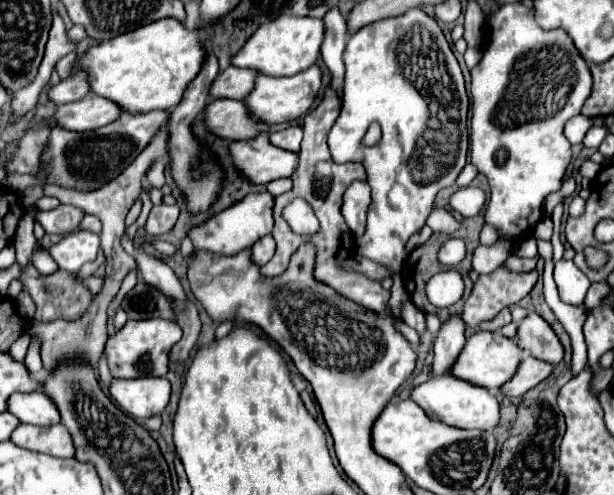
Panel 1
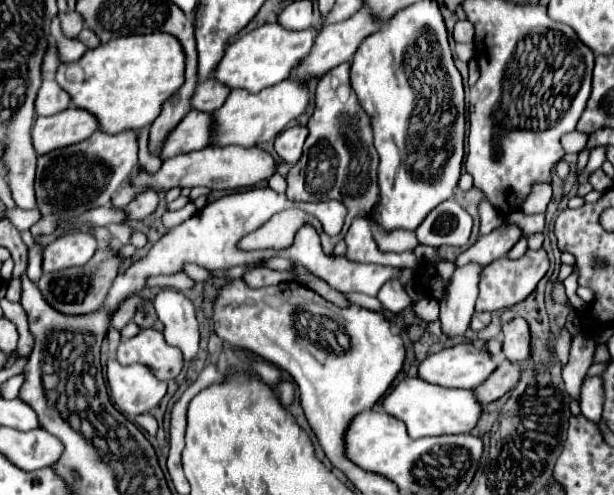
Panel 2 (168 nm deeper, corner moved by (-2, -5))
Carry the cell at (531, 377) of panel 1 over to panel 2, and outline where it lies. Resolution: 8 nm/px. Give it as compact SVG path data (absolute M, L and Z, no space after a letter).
M502 361L494 369L494 375L490 375L490 379L486 379L486 383L480 383L478 387L472 389L478 403L482 403L482 405L492 403L492 401L500 399L502 395L506 395L508 391L512 391L512 387L518 383L520 373L522 373L522 369L518 365L510 365L508 361Z

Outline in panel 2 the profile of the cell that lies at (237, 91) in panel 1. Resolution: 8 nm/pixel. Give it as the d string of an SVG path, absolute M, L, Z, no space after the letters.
M206 79L202 83L198 83L194 95L192 95L192 109L196 111L204 111L204 113L212 113L216 109L222 107L224 99L228 97L230 89L224 87L222 83L214 81L214 79Z

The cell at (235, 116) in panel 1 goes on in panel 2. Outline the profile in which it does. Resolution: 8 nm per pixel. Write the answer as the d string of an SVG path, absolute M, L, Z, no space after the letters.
M188 111L188 115L170 131L160 147L160 159L174 157L178 153L190 153L208 147L212 139L212 115L202 111Z

